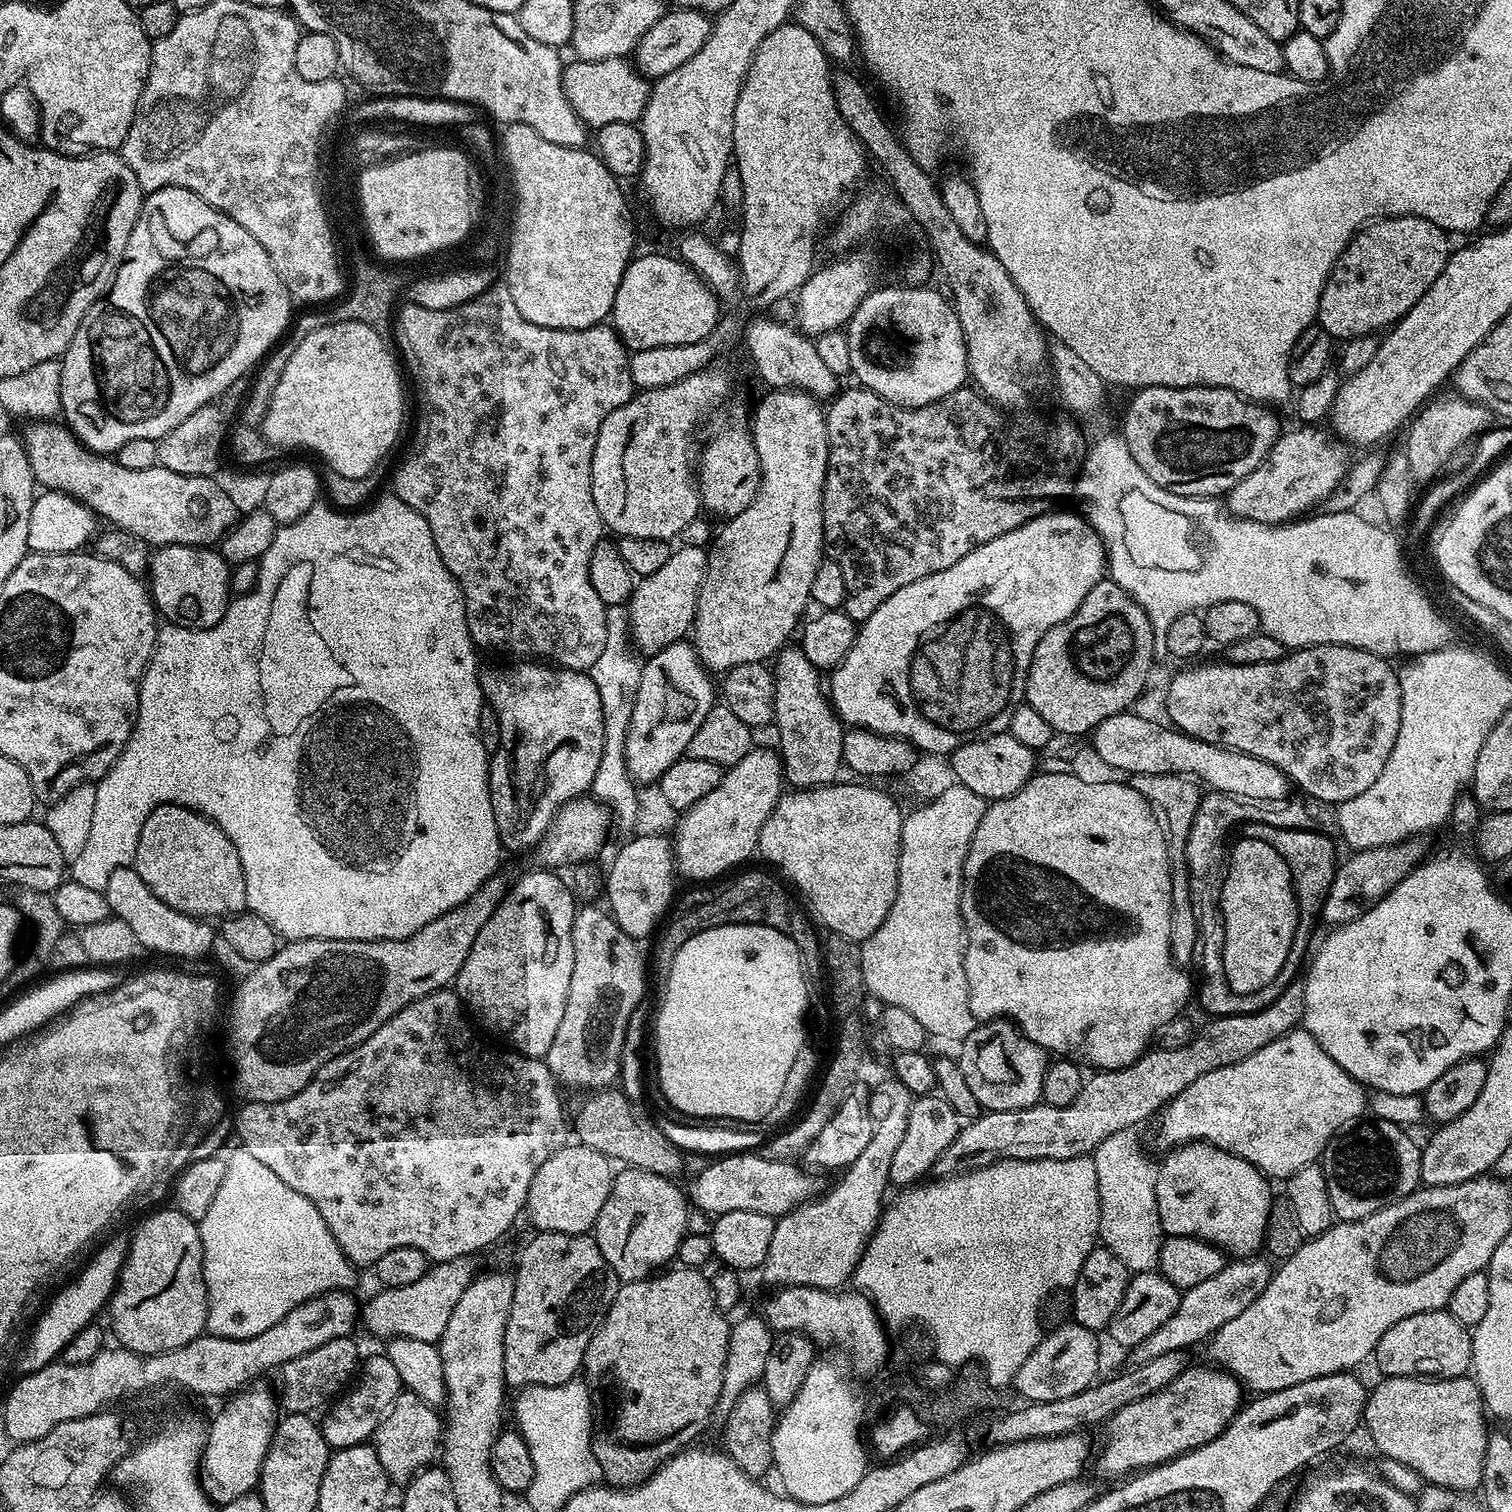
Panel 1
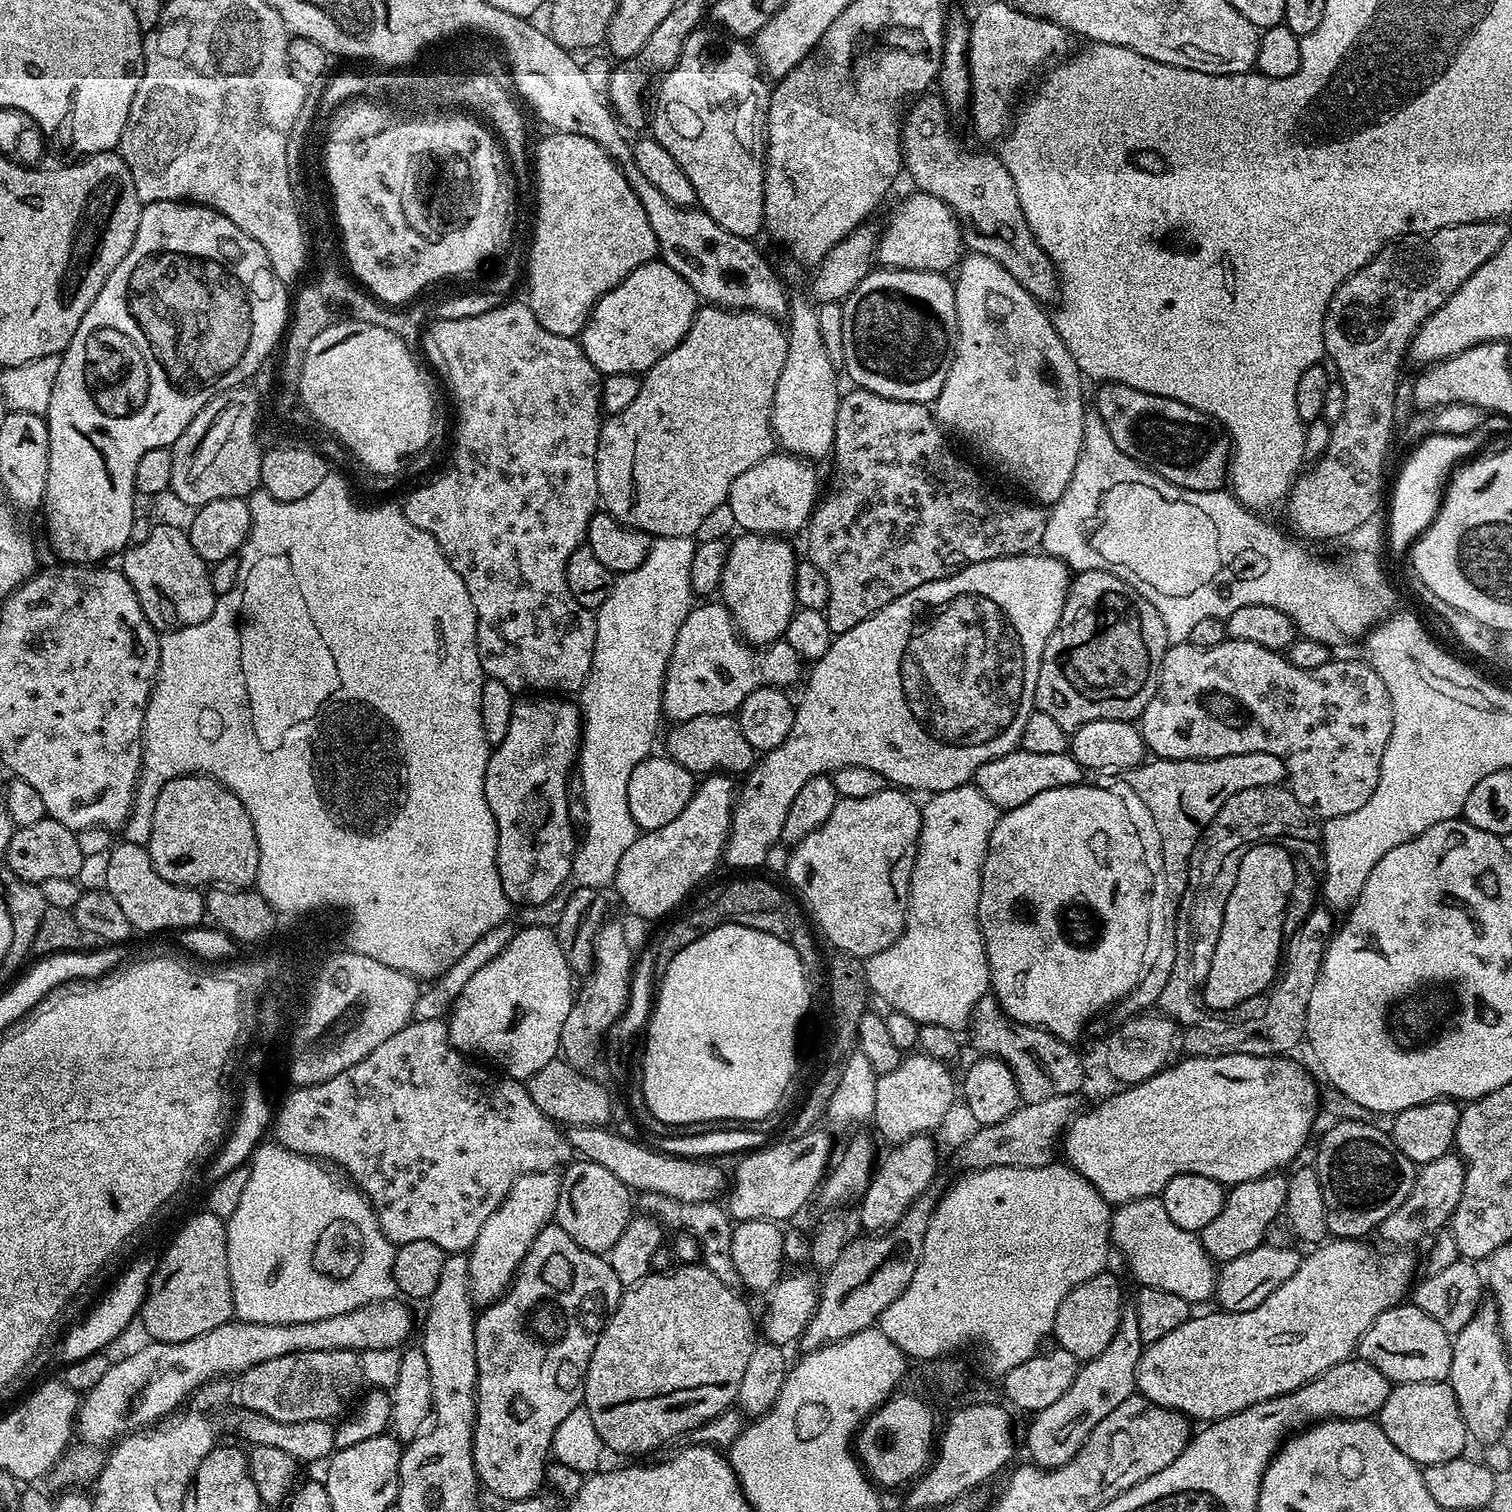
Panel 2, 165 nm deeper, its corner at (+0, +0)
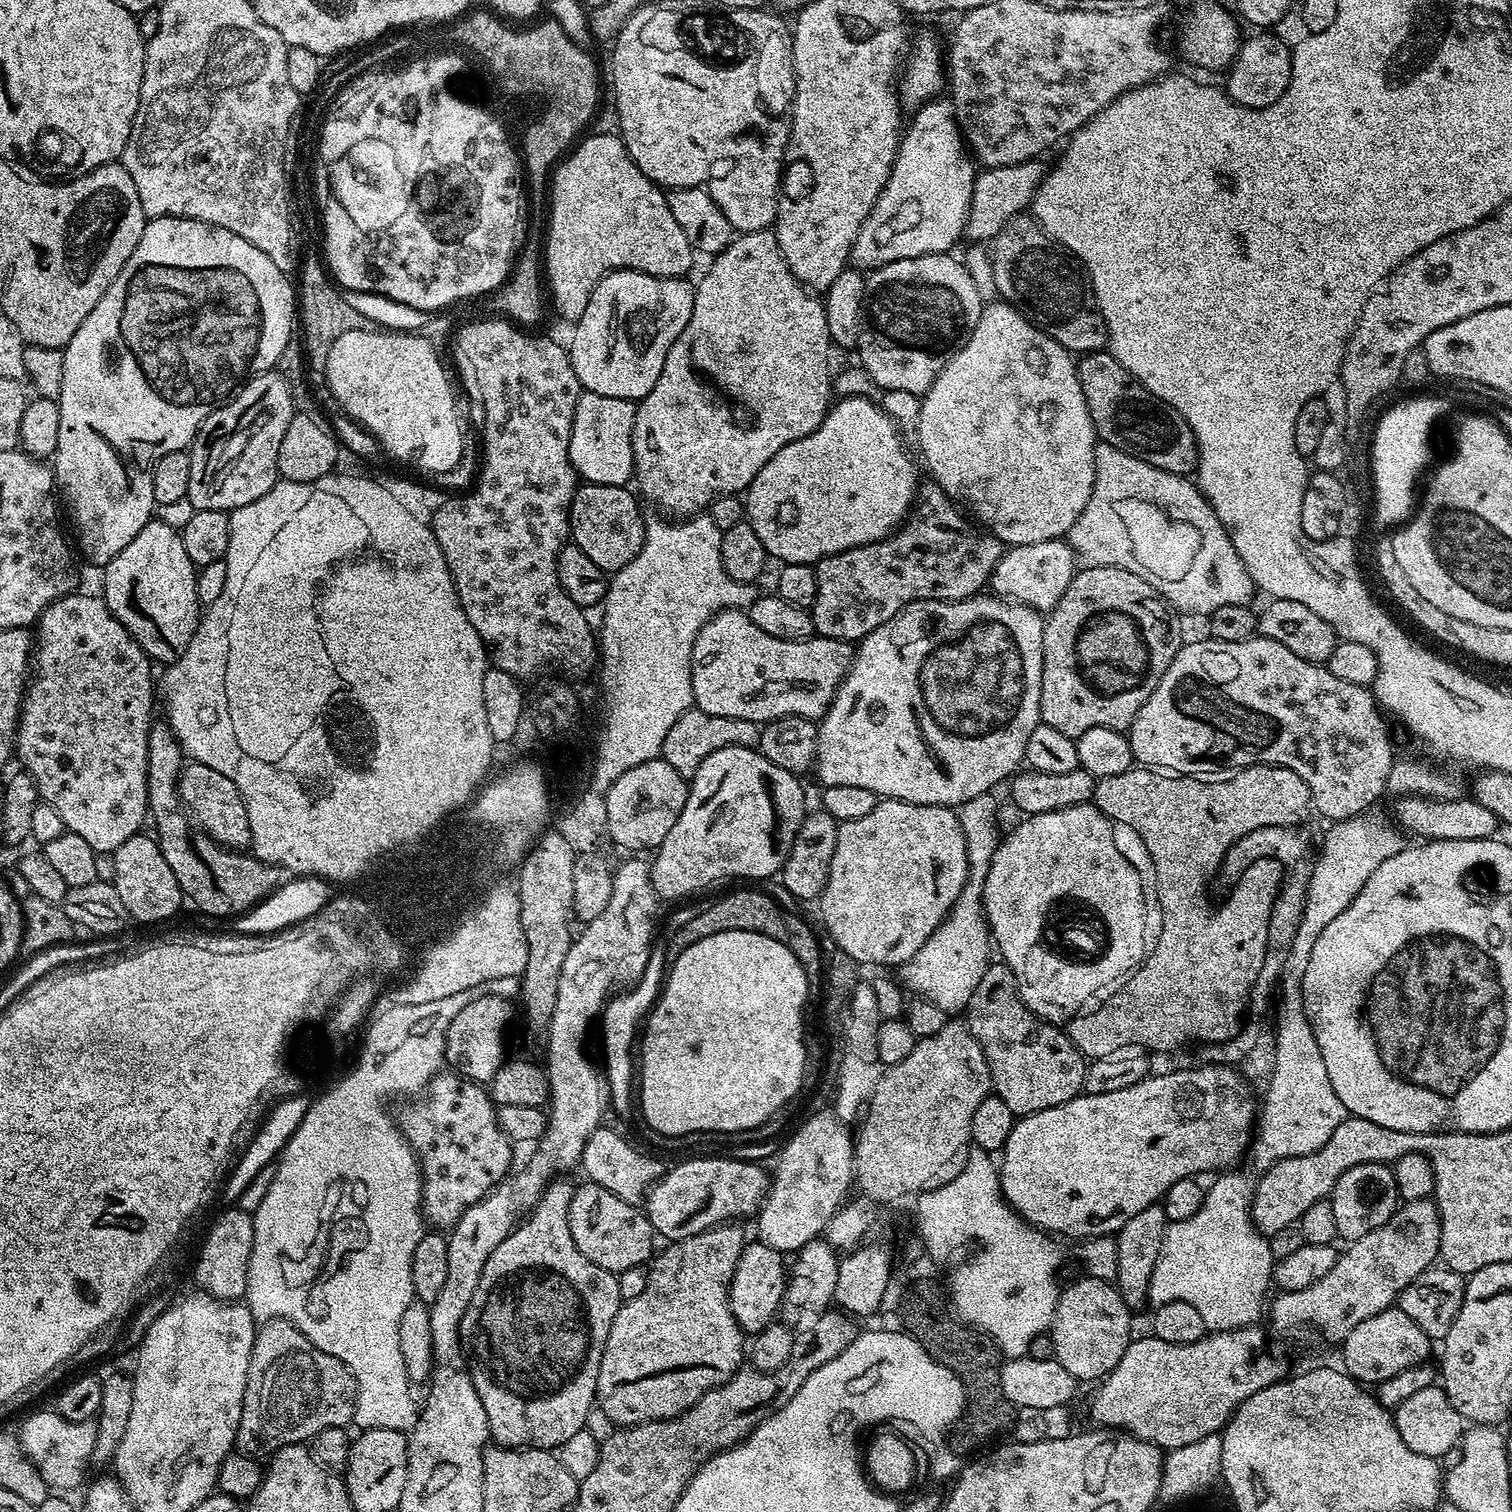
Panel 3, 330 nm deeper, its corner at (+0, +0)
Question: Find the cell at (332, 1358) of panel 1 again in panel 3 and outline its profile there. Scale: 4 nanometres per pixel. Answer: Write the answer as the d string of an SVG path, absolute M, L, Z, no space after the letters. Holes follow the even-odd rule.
M266 1320L257 1327L256 1337L252 1353L248 1359L248 1377L246 1378L246 1390L244 1391L244 1401L242 1402L242 1418L236 1431L235 1447L243 1452L246 1456L263 1457L263 1452L275 1454L279 1448L285 1448L291 1444L304 1444L311 1441L313 1436L327 1428L347 1429L353 1423L356 1414L356 1379L352 1377L352 1372L338 1358L326 1354L322 1350L314 1347L310 1341L303 1336L299 1330L290 1322L285 1320Z

